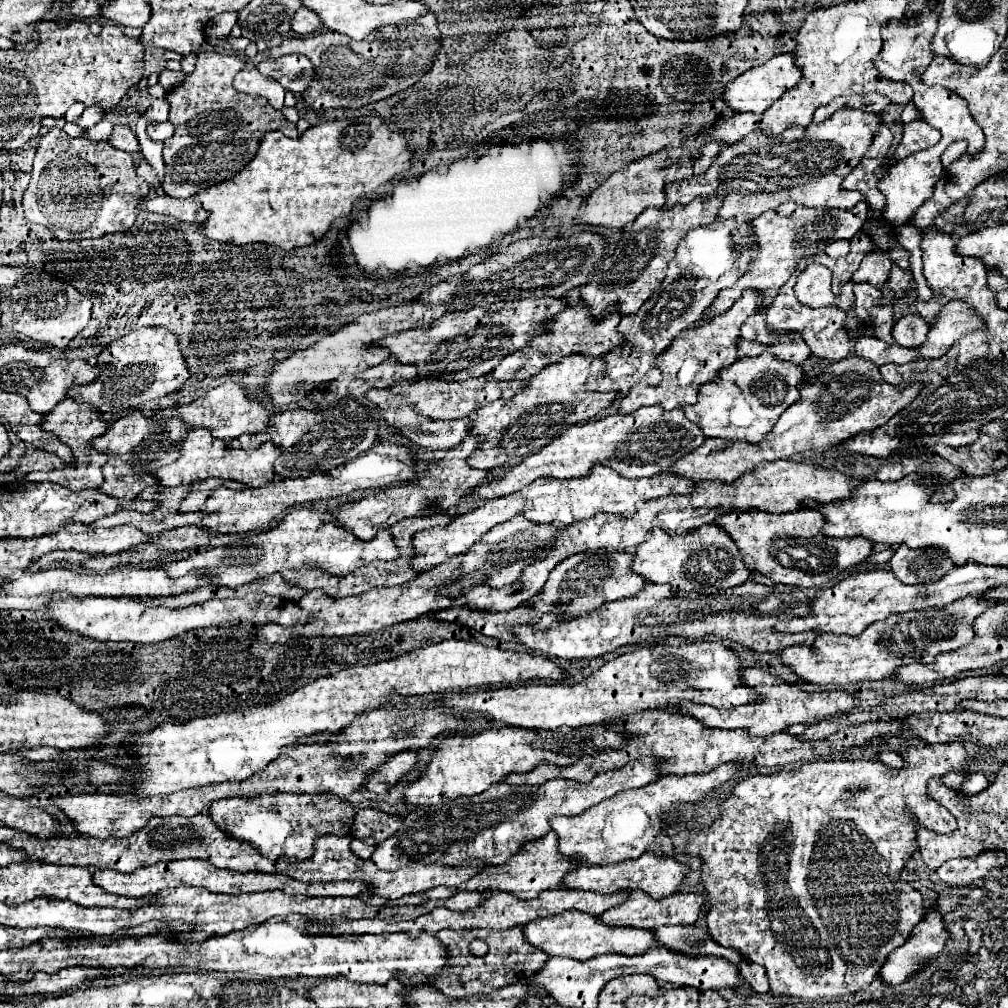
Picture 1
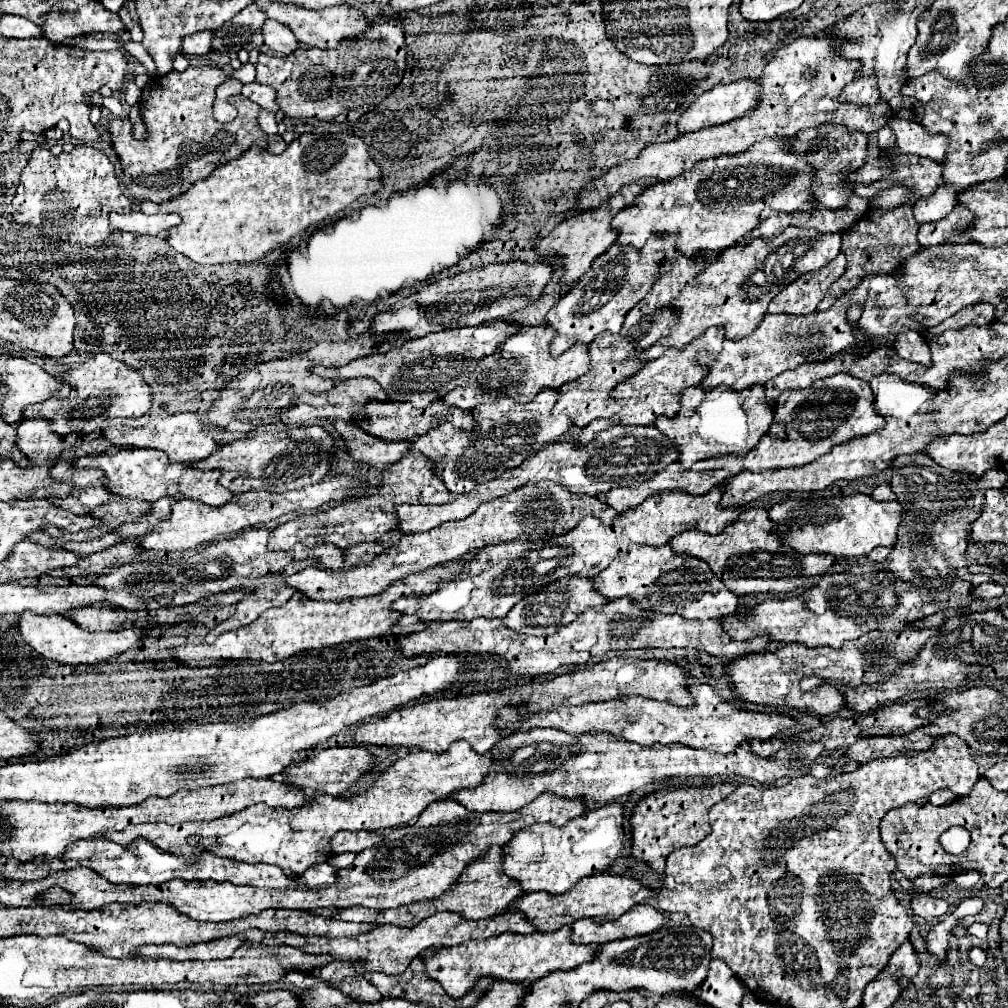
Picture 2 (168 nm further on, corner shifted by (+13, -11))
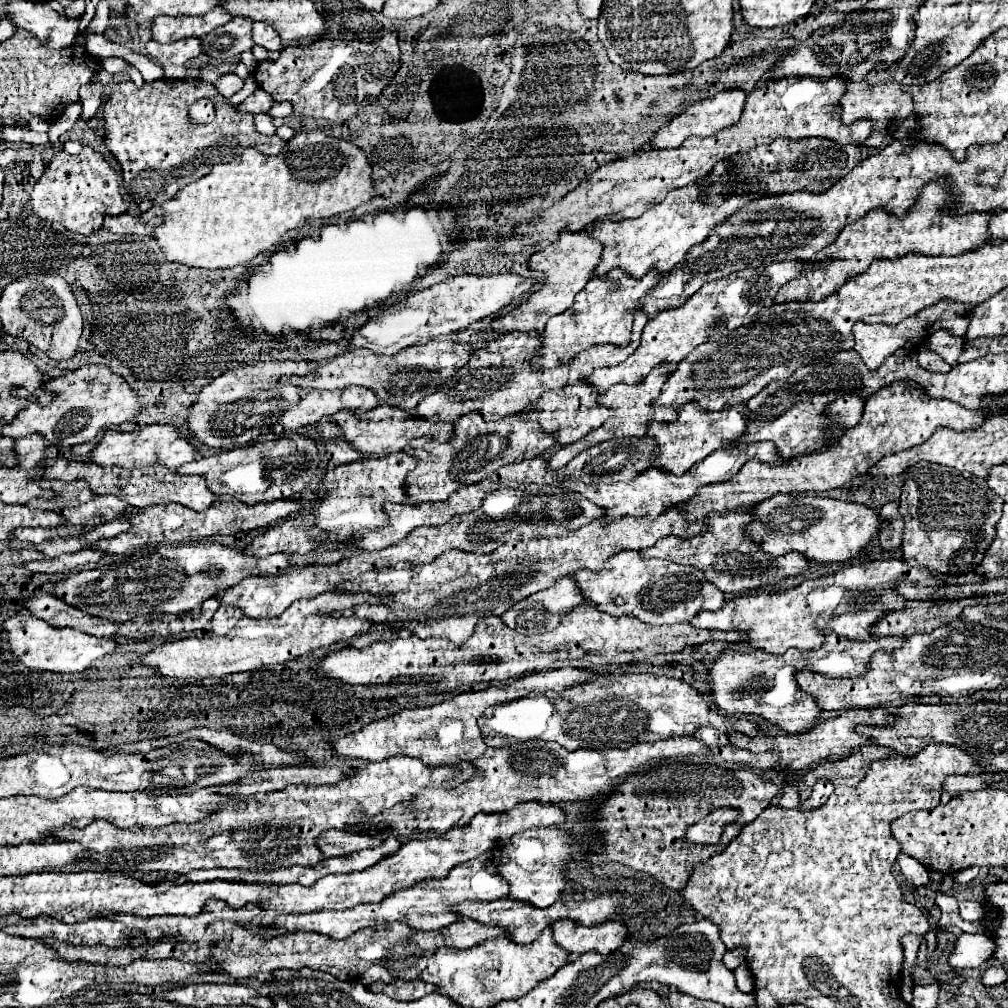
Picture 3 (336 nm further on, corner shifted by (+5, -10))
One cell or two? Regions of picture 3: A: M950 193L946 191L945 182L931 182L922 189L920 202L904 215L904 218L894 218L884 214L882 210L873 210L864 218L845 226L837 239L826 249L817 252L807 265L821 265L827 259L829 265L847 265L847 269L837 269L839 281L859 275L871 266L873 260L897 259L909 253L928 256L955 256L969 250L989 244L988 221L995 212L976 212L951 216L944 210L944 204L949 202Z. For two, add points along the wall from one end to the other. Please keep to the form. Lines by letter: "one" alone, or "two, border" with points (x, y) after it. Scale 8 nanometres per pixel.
A: one

